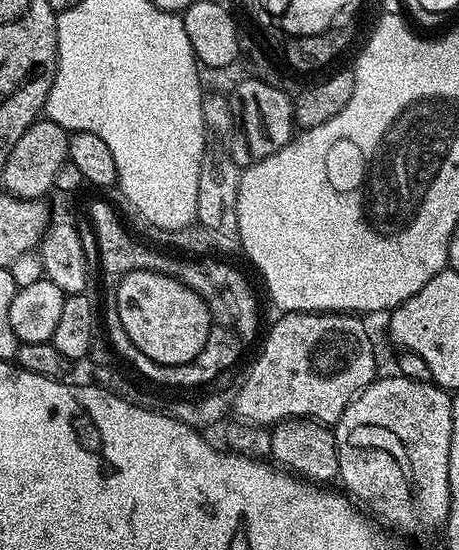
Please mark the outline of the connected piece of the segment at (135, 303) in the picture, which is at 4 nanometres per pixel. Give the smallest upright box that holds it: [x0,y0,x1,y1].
[115,270,215,365]

